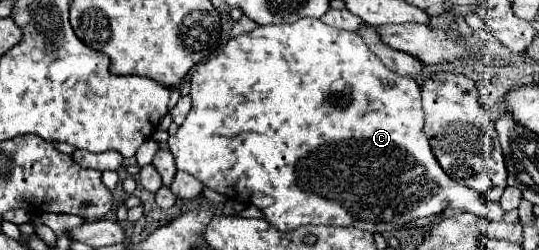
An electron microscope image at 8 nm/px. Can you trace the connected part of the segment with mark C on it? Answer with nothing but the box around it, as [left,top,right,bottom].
[169,17,503,233]

